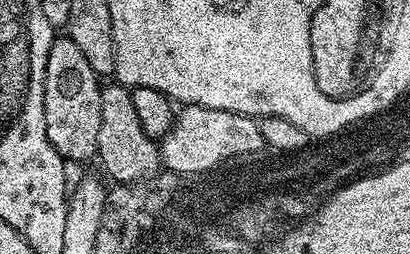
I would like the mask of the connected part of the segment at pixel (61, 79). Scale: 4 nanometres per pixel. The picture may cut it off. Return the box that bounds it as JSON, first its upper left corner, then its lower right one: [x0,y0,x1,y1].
[45,37,101,160]

